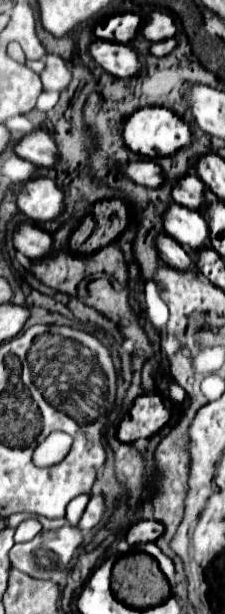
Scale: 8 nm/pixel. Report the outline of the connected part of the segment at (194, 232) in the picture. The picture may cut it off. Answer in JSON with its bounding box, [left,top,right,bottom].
[163,203,209,249]

